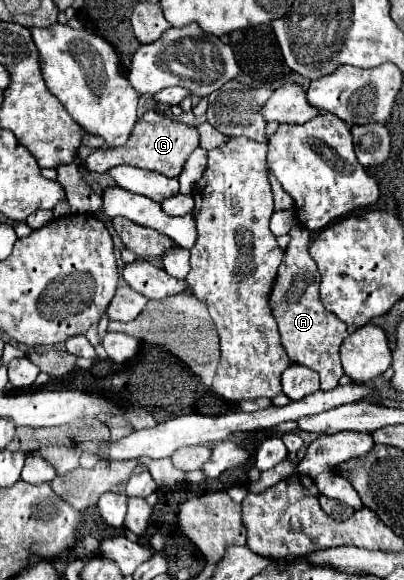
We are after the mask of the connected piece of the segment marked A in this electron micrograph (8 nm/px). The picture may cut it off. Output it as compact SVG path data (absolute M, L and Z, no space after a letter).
M296 225L290 231L290 237L292 241L286 247L286 255L278 269L278 277L272 289L272 313L276 317L284 349L290 353L292 361L298 361L314 369L320 375L322 391L330 391L338 385L338 379L342 377L338 349L342 341L356 331L356 327L342 323L334 313L326 311L318 297L320 275L318 275L316 263L310 259L310 253L308 253L310 231L306 231L306 227L302 225Z

